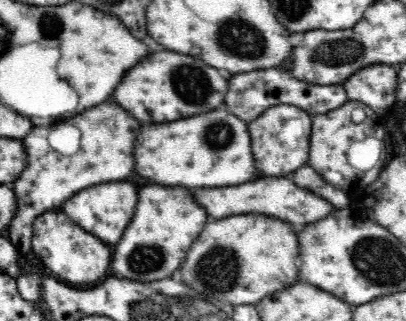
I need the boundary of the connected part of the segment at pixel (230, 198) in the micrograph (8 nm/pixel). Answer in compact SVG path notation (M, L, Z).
M258 177L258 181L250 181L246 185L236 185L230 189L196 189L194 191L198 203L208 211L208 215L222 219L228 215L240 215L240 213L258 213L258 215L270 215L275 219L290 221L294 225L304 227L308 223L317 223L328 218L336 209L332 203L316 197L312 191L306 191L292 183L286 177Z

